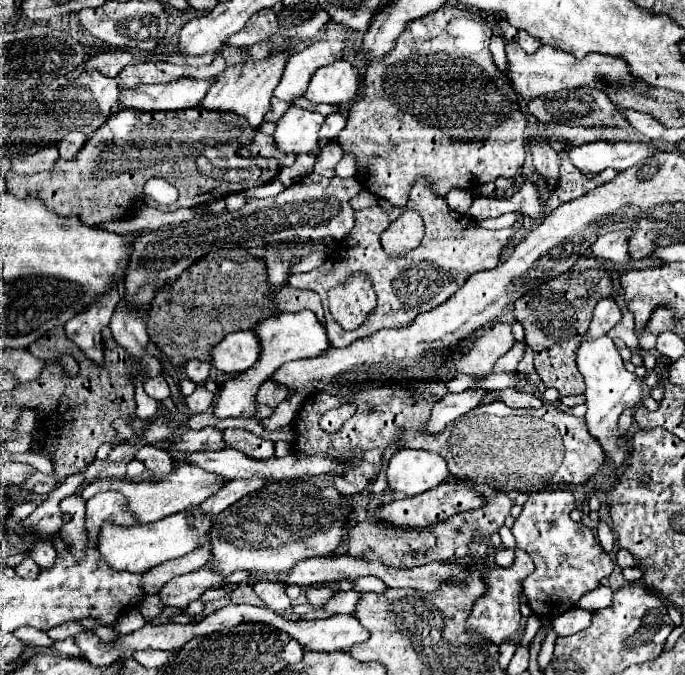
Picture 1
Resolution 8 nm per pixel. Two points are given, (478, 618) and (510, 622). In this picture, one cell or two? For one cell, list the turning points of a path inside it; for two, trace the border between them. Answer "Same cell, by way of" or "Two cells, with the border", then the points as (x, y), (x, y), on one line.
Same cell, by way of (496, 633)

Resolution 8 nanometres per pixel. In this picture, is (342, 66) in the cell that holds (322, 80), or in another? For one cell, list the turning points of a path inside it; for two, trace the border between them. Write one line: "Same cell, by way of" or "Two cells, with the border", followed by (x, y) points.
Same cell, by way of (334, 78)

